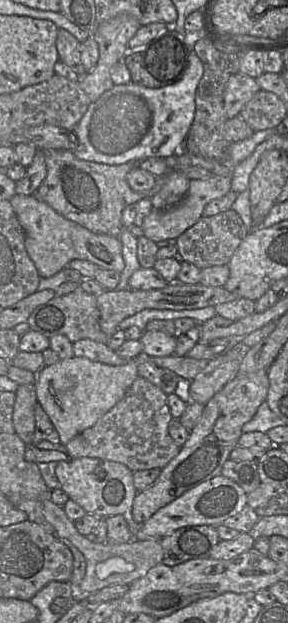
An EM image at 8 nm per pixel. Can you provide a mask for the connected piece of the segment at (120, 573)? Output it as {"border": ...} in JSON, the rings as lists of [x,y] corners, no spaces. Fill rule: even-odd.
{"border":[[[50,497],[44,501],[43,514],[47,522],[54,527],[58,537],[69,540],[85,557],[86,571],[76,588],[80,594],[94,594],[96,591],[113,584],[131,584],[143,576],[149,569],[163,561],[163,548],[159,539],[131,540],[127,543],[95,543],[78,532],[64,508],[55,504]]]}

